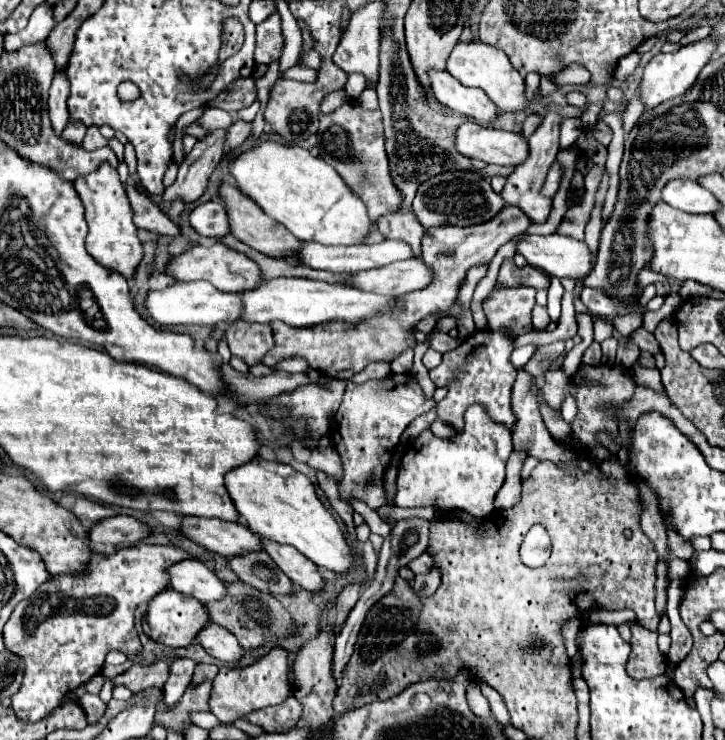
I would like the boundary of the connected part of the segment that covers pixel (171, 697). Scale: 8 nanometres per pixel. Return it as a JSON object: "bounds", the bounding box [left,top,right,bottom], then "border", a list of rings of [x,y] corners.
{"bounds":[164,658,196,706],"border":[[[176,658],[170,662],[170,676],[168,682],[164,684],[164,702],[168,706],[176,704],[180,700],[180,696],[186,692],[190,680],[192,680],[192,672],[194,672],[196,662],[190,658]]]}

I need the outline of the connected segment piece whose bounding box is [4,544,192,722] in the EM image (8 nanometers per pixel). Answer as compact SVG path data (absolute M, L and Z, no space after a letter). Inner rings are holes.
M138 544L130 548L122 548L112 556L100 556L92 554L92 560L88 564L88 572L78 576L54 576L50 582L42 584L30 598L22 600L10 620L4 626L4 642L6 648L18 654L24 664L24 682L18 694L12 698L12 708L18 714L18 718L26 722L38 722L42 720L50 710L54 710L60 700L78 686L86 684L92 676L102 672L104 658L110 650L120 650L128 658L134 658L142 652L138 632L134 628L134 610L142 602L150 602L154 594L158 596L162 590L170 588L170 576L168 568L176 562L182 562L186 558L192 558L186 550L176 546L150 546L150 544Z

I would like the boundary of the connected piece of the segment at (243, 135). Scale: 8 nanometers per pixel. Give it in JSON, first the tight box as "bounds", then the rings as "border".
{"bounds":[224,120,250,154],"border":[[[236,120],[236,122],[228,128],[228,132],[226,132],[224,154],[230,154],[232,150],[236,150],[248,136],[250,136],[250,124],[248,124],[248,122]]]}

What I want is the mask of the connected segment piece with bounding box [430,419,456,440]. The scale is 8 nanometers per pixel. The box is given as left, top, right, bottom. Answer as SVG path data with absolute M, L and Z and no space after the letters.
M438 419L432 423L430 429L435 436L442 438L442 440L450 440L450 438L456 434L455 430L452 430L452 428L450 428L450 426L446 426L446 424L442 424L442 421Z

